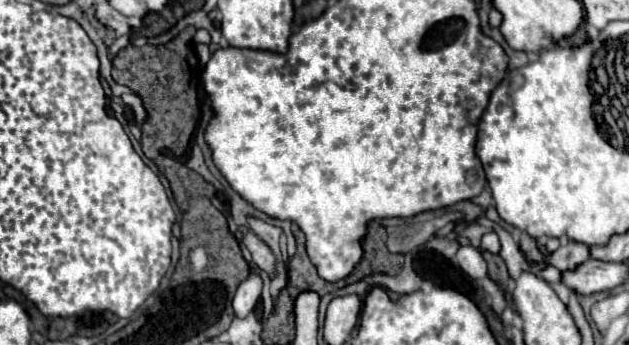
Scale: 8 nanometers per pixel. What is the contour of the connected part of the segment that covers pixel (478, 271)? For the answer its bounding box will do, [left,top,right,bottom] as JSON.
[456,245,486,281]

